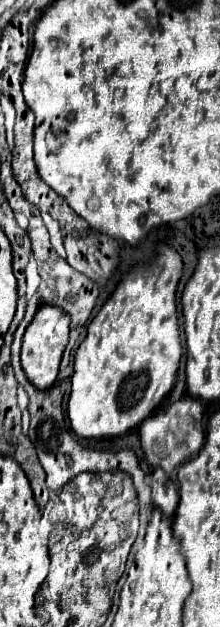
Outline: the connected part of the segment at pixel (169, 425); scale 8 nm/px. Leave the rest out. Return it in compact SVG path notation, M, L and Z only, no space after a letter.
M186 395L180 401L170 403L168 407L162 407L160 413L154 413L152 417L148 417L140 427L140 445L148 465L160 467L166 471L166 475L172 475L176 467L190 461L202 449L202 441L204 441L202 415L204 415L202 401Z

